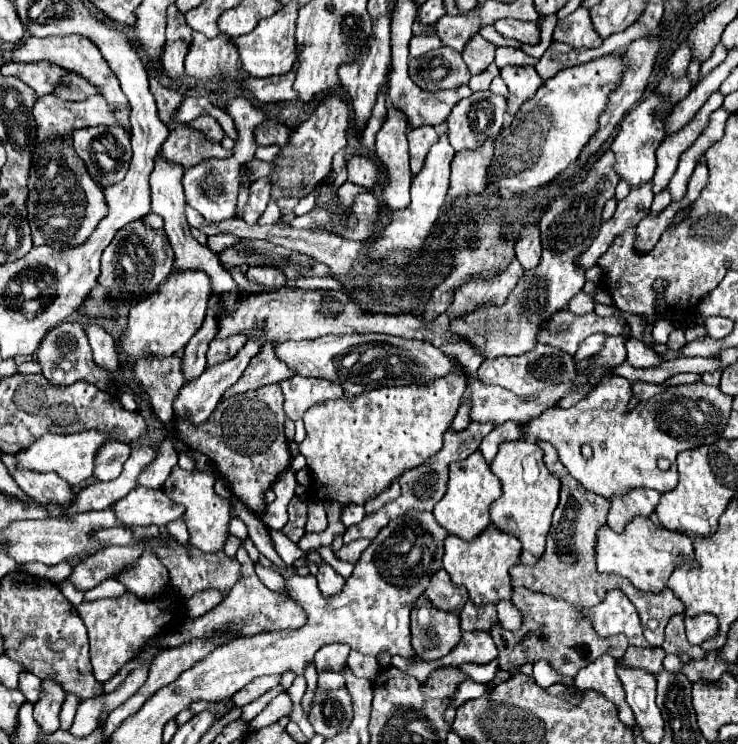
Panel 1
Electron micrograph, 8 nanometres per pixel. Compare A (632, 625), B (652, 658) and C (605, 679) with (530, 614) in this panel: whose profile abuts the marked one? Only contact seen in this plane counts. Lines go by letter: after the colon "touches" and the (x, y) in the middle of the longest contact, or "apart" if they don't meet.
A: touches (600, 635)
B: touches (624, 653)
C: touches (594, 661)

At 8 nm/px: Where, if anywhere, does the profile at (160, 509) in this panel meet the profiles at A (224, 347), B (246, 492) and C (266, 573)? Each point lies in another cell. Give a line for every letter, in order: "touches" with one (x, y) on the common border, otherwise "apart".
A: apart
B: apart
C: apart

